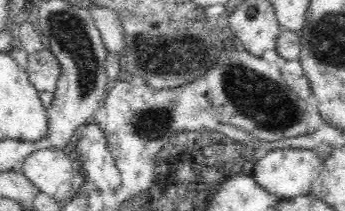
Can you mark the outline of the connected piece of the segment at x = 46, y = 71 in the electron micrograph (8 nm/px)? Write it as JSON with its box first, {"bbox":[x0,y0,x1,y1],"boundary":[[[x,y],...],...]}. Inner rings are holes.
{"bbox":[25,47,61,92],"boundary":[[[47,47],[43,51],[28,54],[25,72],[37,91],[54,92],[61,77],[61,62]]]}

